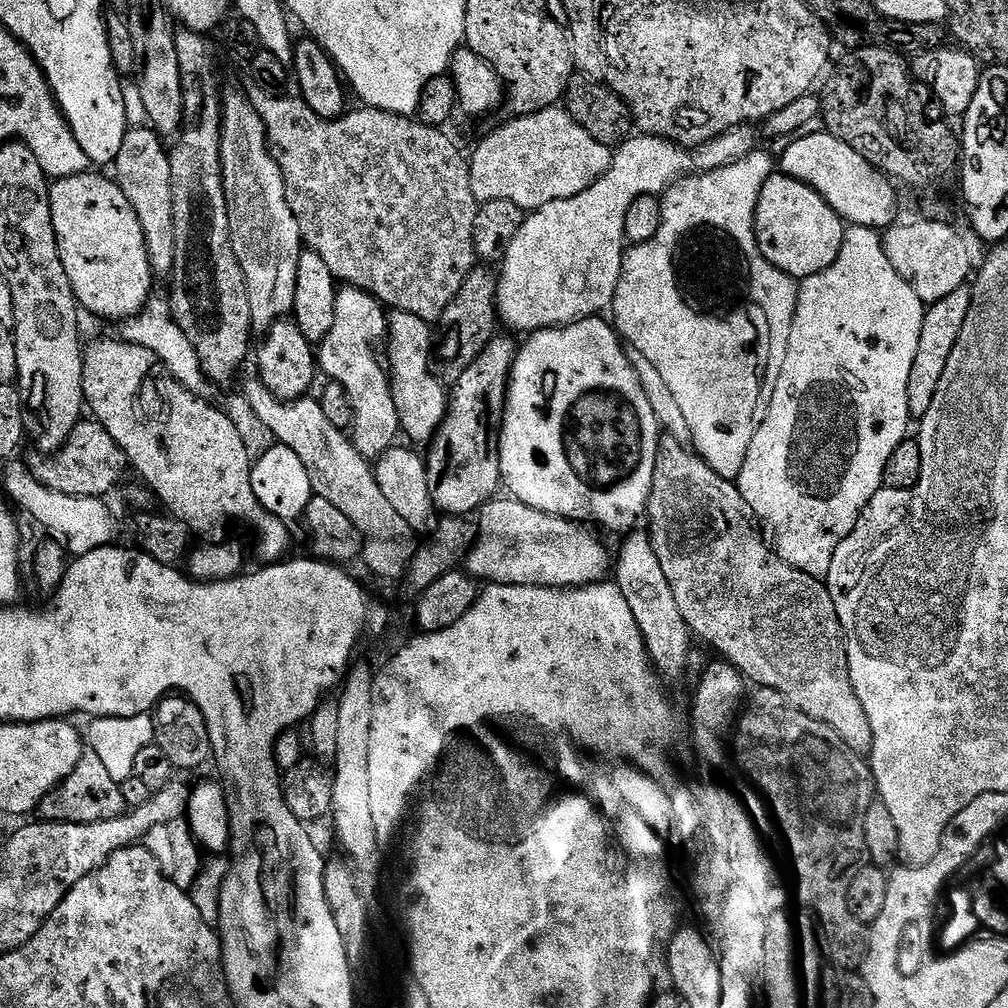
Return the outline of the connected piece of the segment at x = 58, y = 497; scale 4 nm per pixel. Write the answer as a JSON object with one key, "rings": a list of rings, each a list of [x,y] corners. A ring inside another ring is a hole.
{"rings":[[[20,458],[9,459],[4,468],[4,488],[7,499],[17,508],[30,514],[42,527],[50,530],[51,537],[72,556],[81,556],[90,550],[111,545],[116,534],[116,522],[106,503],[97,496],[62,494],[42,483],[28,470]]]}

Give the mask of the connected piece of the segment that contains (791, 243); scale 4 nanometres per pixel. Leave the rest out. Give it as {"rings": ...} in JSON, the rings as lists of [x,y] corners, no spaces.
{"rings":[[[774,174],[762,186],[756,207],[758,246],[766,259],[787,276],[803,278],[828,268],[842,250],[845,231],[840,215],[809,184]]]}

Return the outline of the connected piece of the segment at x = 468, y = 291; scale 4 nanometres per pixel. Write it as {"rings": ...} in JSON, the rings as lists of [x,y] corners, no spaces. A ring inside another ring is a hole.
{"rings":[[[477,266],[466,278],[462,290],[454,294],[450,306],[442,314],[438,322],[438,347],[434,356],[448,368],[459,370],[470,366],[474,358],[485,348],[498,332],[498,317],[496,315],[496,281],[497,273],[488,266]]]}

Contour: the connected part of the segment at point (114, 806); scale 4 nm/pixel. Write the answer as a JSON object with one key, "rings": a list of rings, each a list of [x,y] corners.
{"rings":[[[91,750],[81,753],[71,774],[56,788],[50,789],[38,805],[39,815],[42,814],[44,820],[61,820],[64,824],[93,824],[123,816],[125,811],[126,805],[117,777],[106,770],[102,758],[98,758],[98,754]]]}

